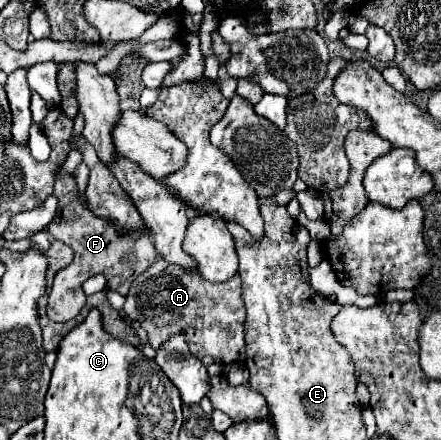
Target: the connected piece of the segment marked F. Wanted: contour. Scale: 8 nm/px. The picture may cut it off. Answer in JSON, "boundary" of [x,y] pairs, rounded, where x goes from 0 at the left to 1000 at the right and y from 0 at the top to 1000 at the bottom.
{"boundary":[[[138,398],[125,407],[125,443],[134,452],[129,489],[111,511],[111,530],[156,557],[170,570],[161,602],[138,611],[120,639],[120,657],[107,684],[107,716],[116,730],[156,730],[190,698],[197,673],[184,648],[202,630],[229,620],[243,634],[243,648],[270,670],[288,675],[293,652],[302,648],[315,620],[329,620],[342,598],[356,589],[356,570],[347,575],[347,548],[338,530],[270,530],[252,502],[211,489],[179,452],[175,416],[161,398]]]}

